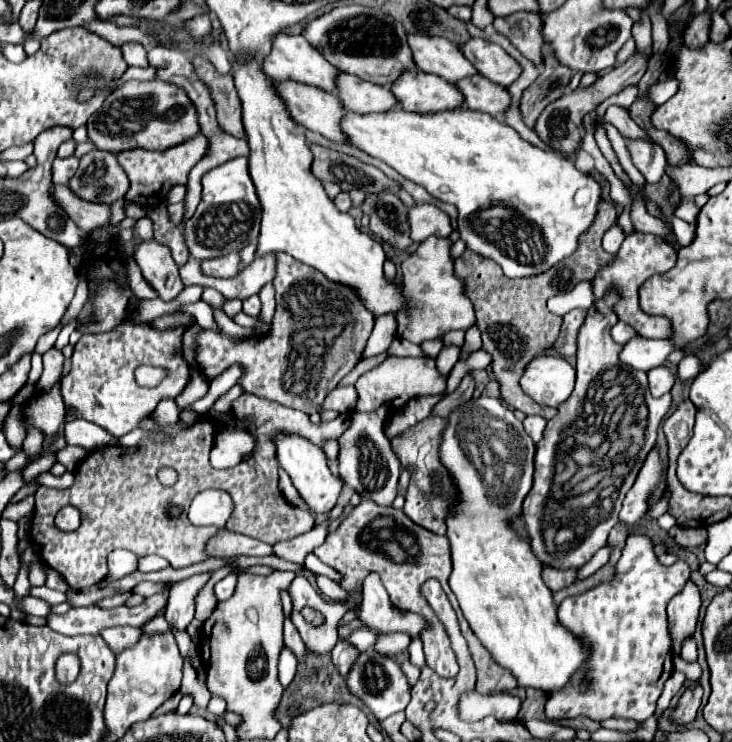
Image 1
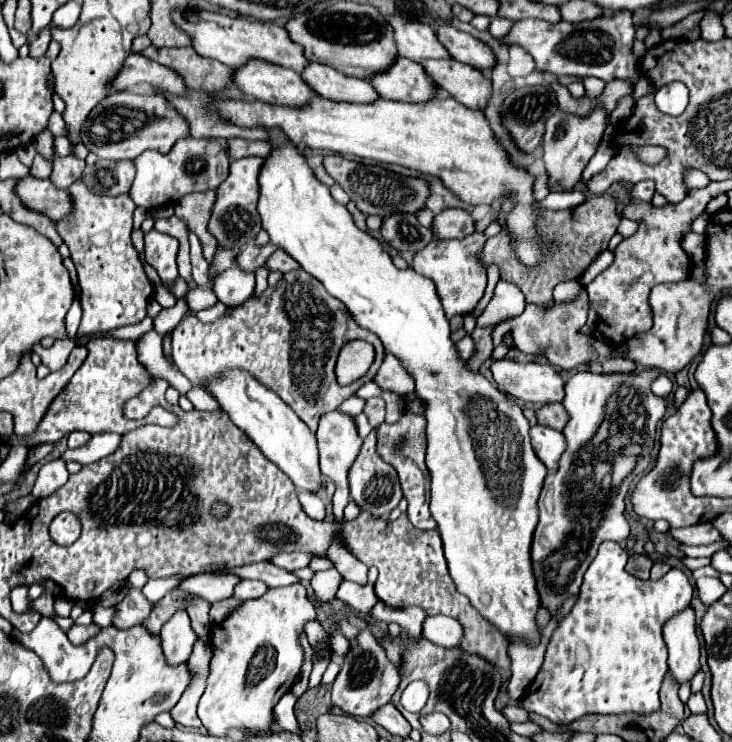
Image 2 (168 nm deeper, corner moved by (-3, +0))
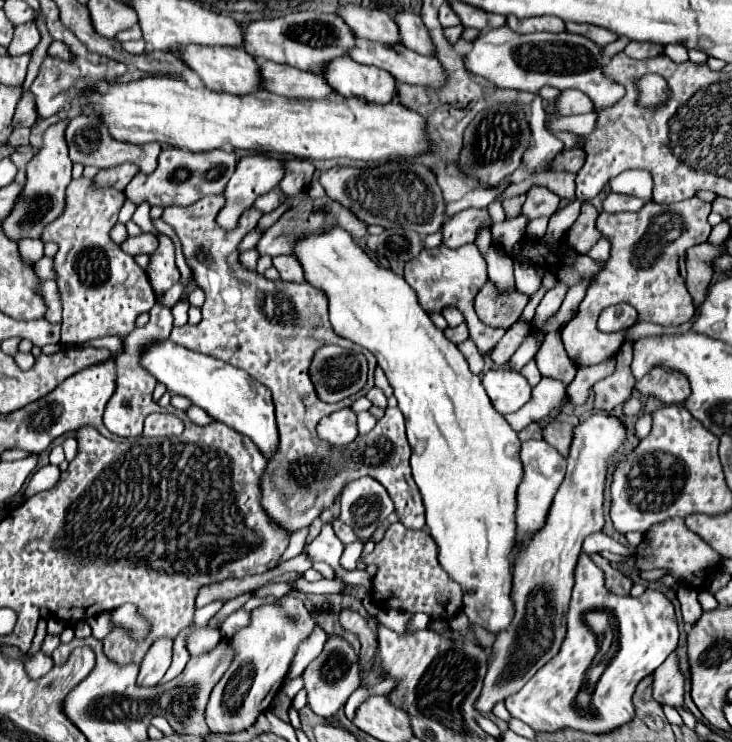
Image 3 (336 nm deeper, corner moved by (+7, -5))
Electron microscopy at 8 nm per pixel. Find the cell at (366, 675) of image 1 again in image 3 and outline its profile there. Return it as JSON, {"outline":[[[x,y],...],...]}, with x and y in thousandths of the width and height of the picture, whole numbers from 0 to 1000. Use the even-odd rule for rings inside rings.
{"outline":[[[449,857],[441,871],[441,879],[414,903],[414,927],[419,933],[419,951],[428,954],[433,965],[441,968],[458,965],[471,951],[480,933],[490,927],[490,903],[493,898],[488,895],[488,884],[480,868],[466,857]]]}

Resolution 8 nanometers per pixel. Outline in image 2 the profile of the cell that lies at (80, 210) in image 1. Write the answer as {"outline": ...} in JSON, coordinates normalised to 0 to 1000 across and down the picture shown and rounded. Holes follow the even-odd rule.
{"outline":[[[31,239],[23,249],[23,260],[29,271],[48,282],[72,298],[81,298],[100,287],[100,268],[94,257],[78,255],[67,241],[51,241],[51,239]]]}

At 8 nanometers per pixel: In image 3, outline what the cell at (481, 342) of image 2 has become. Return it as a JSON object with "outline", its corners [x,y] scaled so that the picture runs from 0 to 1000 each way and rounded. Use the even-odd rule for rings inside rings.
{"outline":[[[668,377],[668,380],[663,380],[660,391],[652,396],[649,420],[652,420],[654,431],[668,439],[698,442],[706,434],[706,429],[712,426],[717,410],[720,410],[717,396],[709,396],[709,391],[684,394]]]}

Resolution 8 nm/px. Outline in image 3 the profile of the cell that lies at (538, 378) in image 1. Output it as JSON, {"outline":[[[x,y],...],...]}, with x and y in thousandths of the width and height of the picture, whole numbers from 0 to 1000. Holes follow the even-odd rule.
{"outline":[[[671,496],[660,504],[660,520],[671,536],[673,550],[679,550],[684,558],[706,555],[725,536],[725,520],[712,504],[701,499]]]}

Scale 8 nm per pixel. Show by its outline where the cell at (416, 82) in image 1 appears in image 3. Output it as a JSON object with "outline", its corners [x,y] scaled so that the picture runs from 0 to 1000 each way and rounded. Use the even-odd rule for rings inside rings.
{"outline":[[[458,78],[439,97],[444,111],[455,116],[455,121],[466,129],[488,129],[501,137],[534,137],[540,129],[540,105],[526,94],[515,94],[512,89],[488,86],[480,78]]]}

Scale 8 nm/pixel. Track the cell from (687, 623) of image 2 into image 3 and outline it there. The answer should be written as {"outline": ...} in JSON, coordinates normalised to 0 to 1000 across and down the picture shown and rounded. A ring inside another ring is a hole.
{"outline":[[[917,881],[906,898],[900,898],[900,903],[892,908],[895,919],[892,919],[892,941],[900,949],[908,951],[930,951],[933,949],[933,908],[925,900],[925,884]]]}

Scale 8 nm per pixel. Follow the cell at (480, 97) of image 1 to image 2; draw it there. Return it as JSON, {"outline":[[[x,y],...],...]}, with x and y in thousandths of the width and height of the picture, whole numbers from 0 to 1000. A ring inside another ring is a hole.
{"outline":[[[622,80],[578,82],[578,93],[592,104],[592,109],[616,125],[619,133],[638,142],[641,147],[663,147],[665,133],[671,133],[671,109],[643,88],[627,85]]]}

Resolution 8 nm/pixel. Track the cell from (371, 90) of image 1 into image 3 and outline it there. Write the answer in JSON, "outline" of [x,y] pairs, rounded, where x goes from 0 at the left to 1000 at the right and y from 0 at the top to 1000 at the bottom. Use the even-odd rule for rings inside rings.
{"outline":[[[359,84],[357,86],[357,119],[389,132],[444,132],[455,119],[433,100],[414,97],[392,86]]]}

